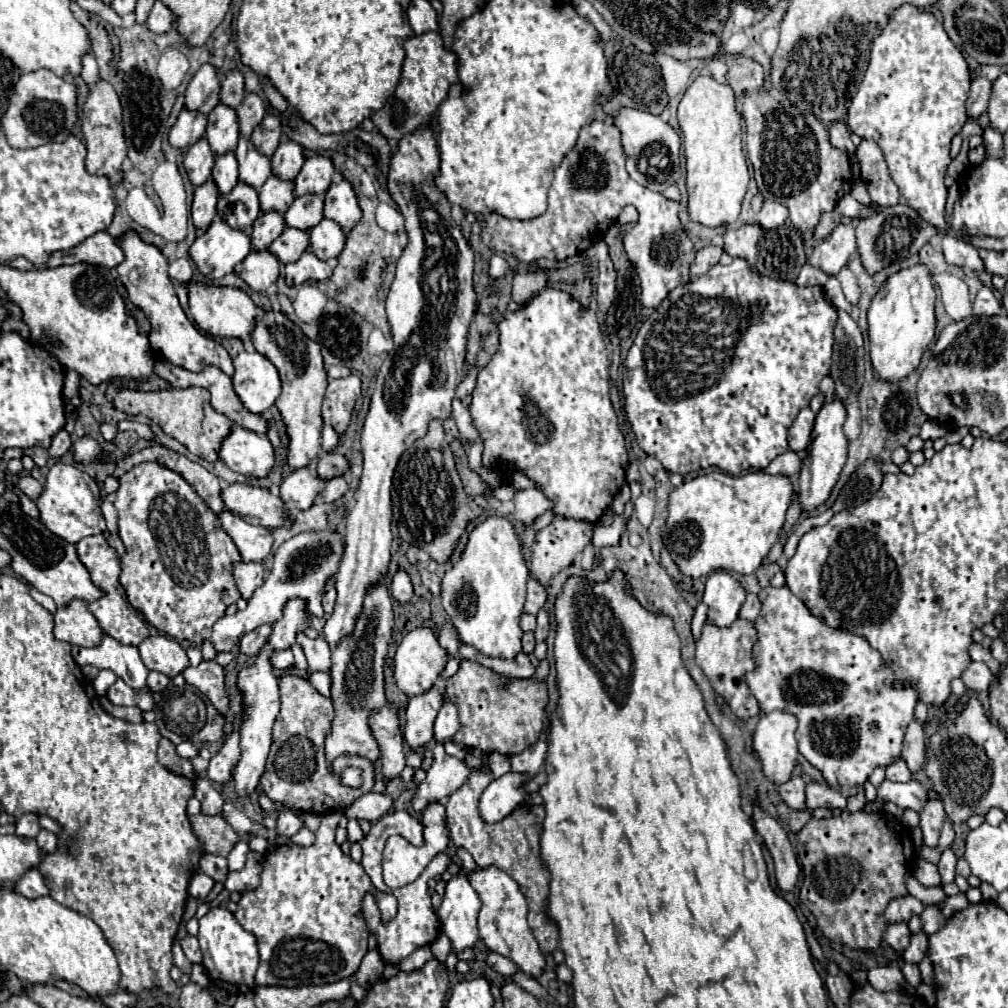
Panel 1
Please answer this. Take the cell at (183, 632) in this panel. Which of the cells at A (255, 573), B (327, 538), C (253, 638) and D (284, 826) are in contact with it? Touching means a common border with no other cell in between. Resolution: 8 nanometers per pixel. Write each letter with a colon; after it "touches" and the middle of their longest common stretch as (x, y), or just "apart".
A: touches (234, 579)
B: touches (213, 626)
C: apart
D: apart

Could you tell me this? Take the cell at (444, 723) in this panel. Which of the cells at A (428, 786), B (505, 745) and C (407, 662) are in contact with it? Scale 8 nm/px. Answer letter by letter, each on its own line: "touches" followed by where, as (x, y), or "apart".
A: touches (440, 744)
B: touches (457, 717)
C: apart

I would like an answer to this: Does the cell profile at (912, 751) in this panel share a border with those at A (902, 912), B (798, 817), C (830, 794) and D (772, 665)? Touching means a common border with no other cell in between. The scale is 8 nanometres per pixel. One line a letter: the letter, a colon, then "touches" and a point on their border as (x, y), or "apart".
A: apart
B: apart
C: apart
D: touches (903, 737)

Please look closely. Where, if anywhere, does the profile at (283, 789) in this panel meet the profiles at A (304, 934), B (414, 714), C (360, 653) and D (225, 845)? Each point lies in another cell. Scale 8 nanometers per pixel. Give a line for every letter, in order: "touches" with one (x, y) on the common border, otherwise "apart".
A: touches (331, 812)
B: apart
C: touches (346, 752)
D: apart

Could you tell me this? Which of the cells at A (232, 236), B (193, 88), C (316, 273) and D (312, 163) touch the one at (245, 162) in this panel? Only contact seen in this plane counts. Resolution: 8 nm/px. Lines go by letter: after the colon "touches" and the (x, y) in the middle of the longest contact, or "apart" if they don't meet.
A: apart
B: apart
C: apart
D: apart

